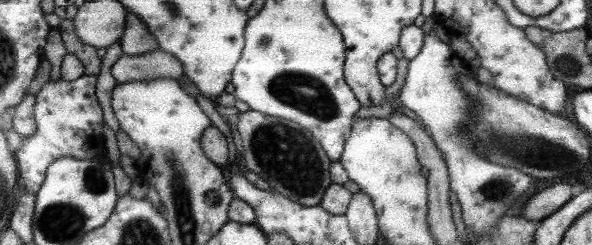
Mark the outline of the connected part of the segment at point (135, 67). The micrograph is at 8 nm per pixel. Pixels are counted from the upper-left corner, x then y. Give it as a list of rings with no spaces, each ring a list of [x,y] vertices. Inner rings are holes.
[[[163,49],[133,56],[123,53],[111,66],[111,74],[118,85],[131,81],[151,81],[157,78],[185,78],[185,68],[177,57]]]

